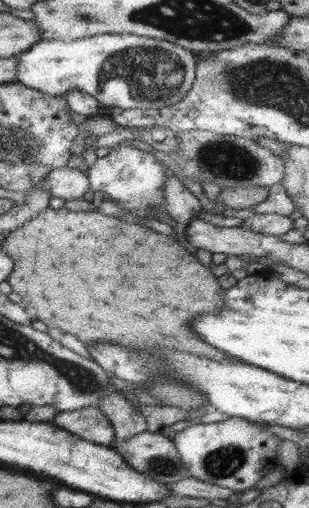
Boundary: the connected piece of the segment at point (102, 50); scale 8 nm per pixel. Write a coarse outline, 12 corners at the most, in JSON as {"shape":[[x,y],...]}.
{"shape":[[129,33],[40,40],[17,81],[102,106],[179,102],[195,55]]}

